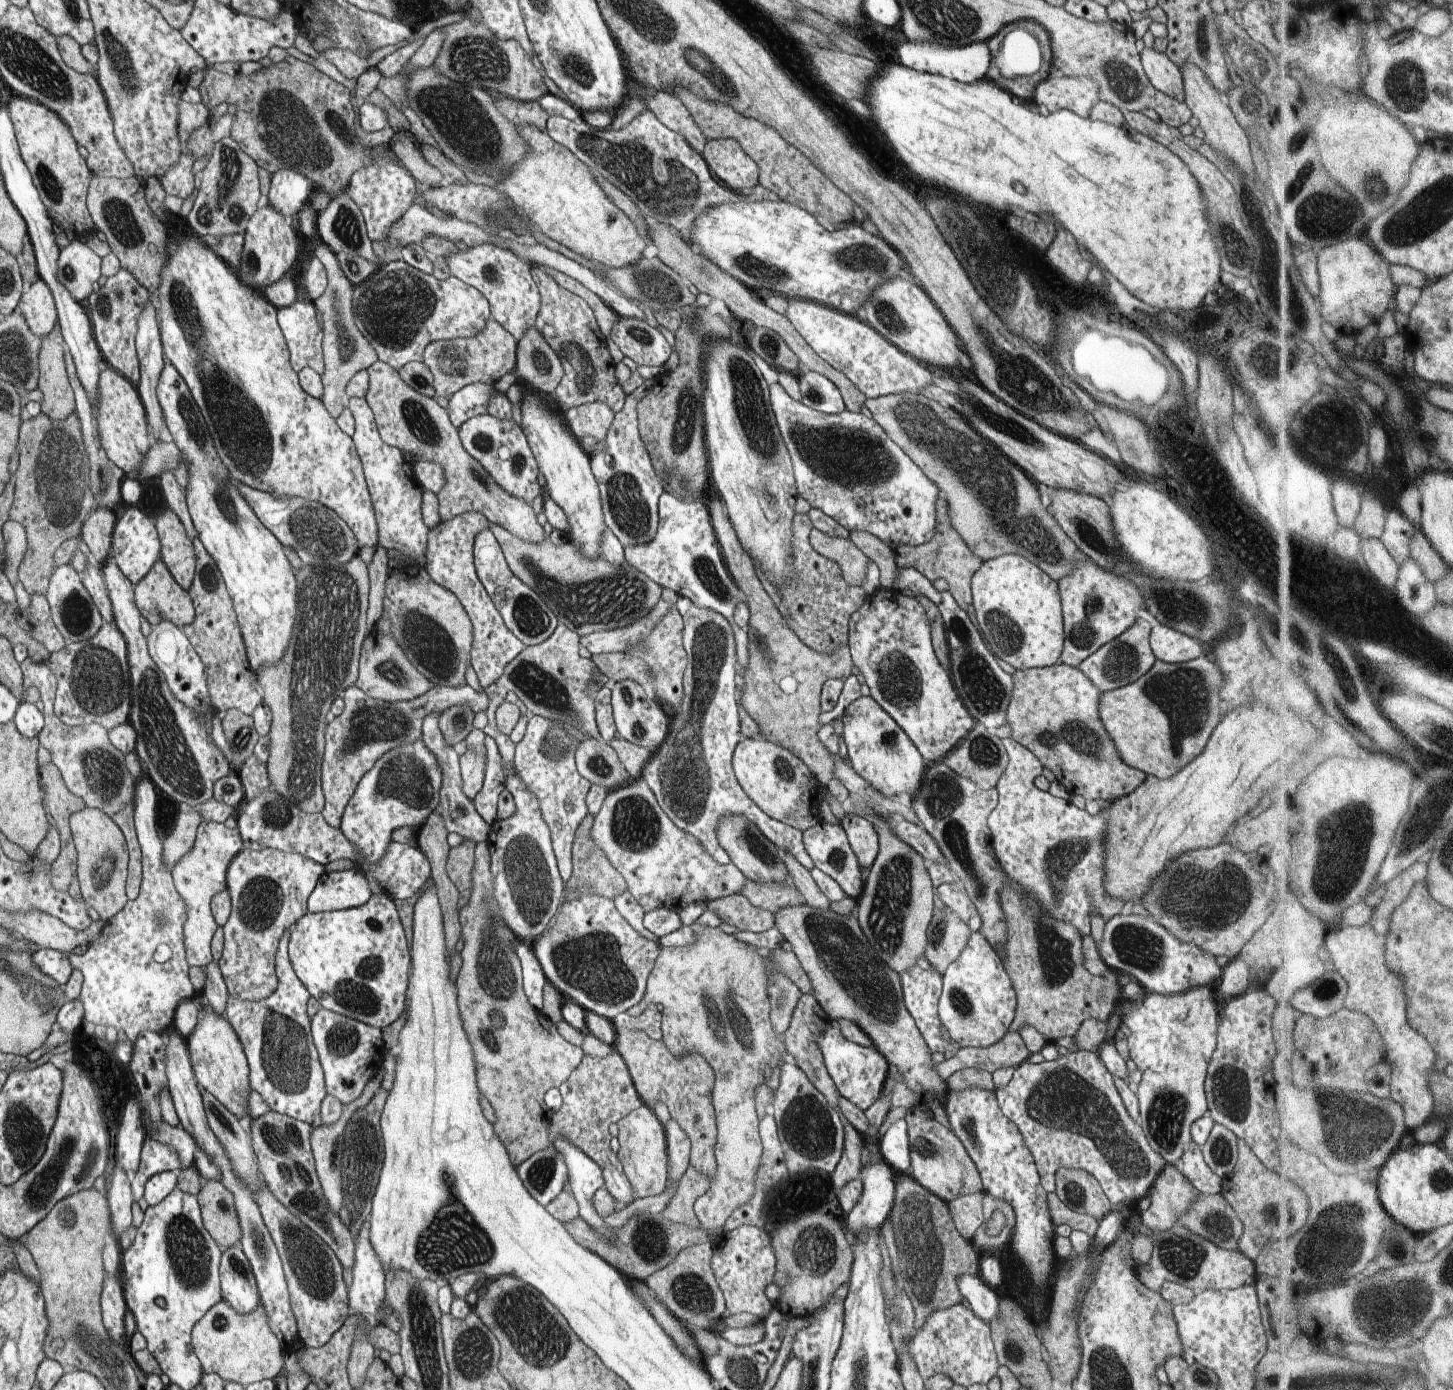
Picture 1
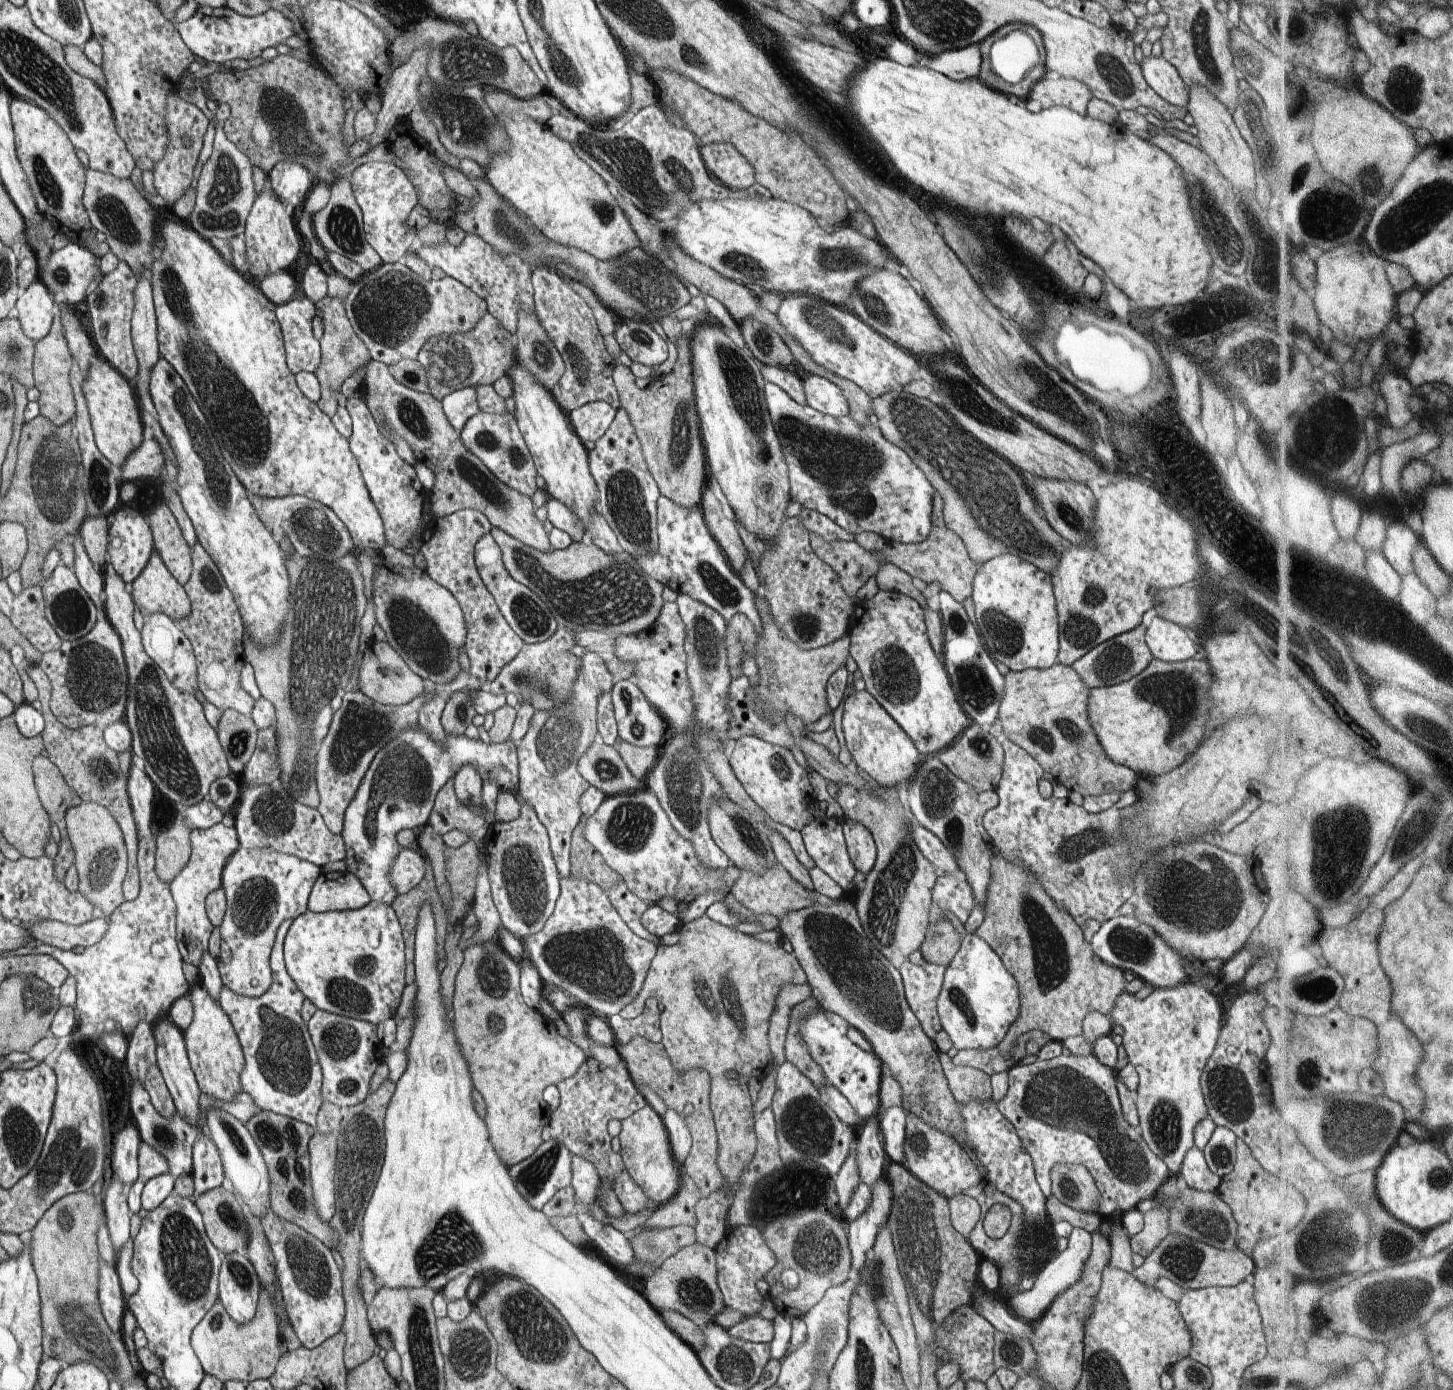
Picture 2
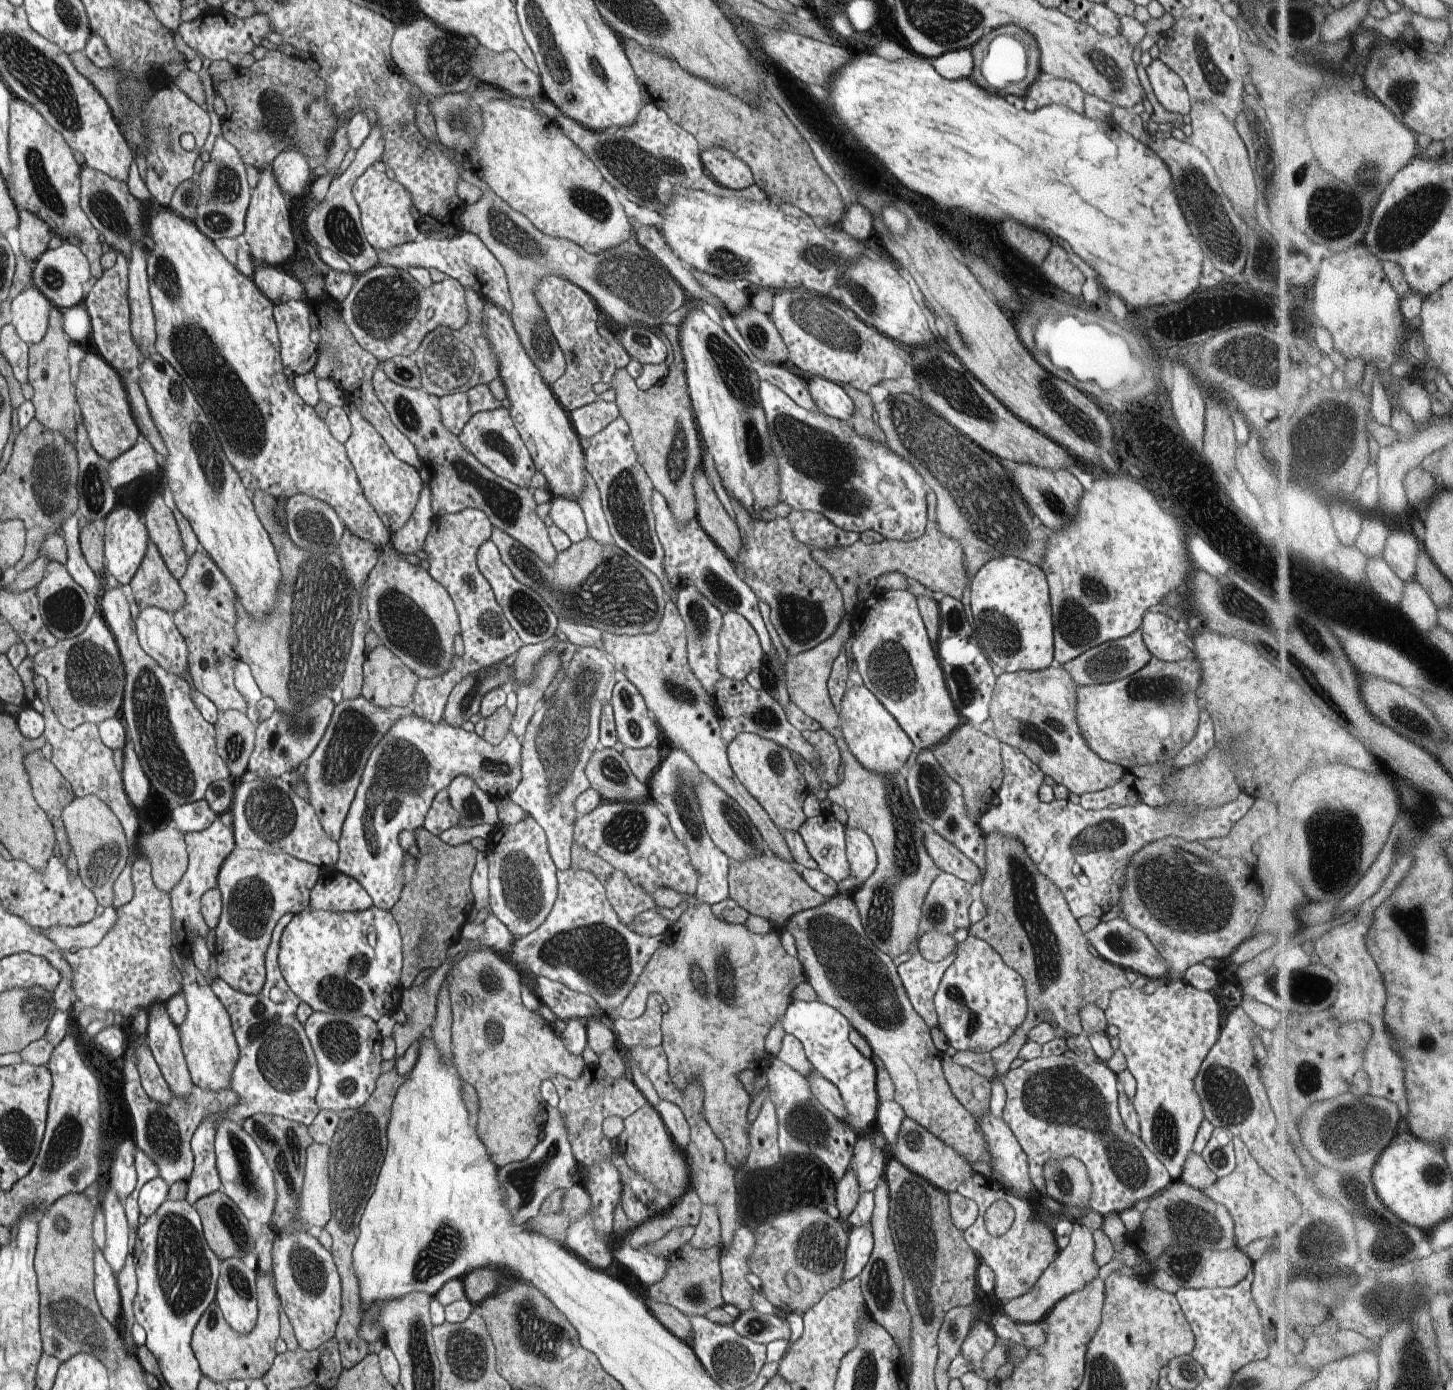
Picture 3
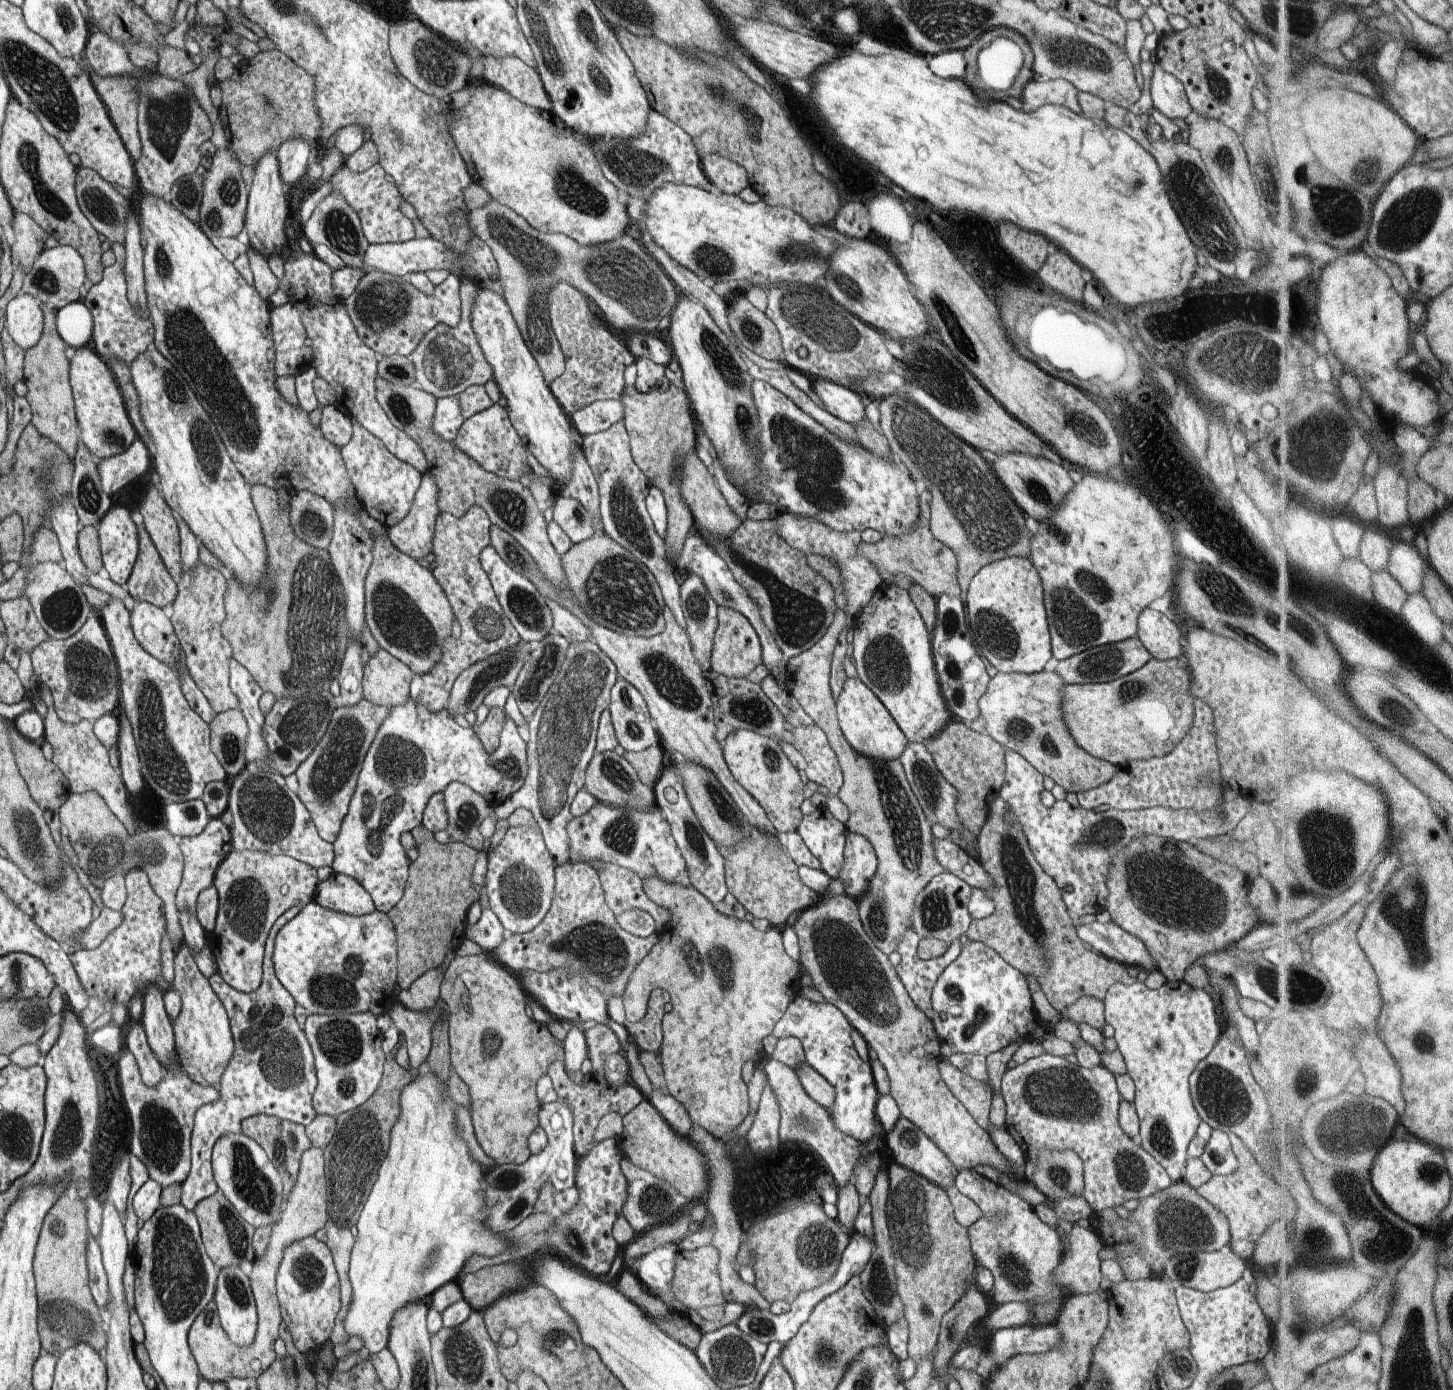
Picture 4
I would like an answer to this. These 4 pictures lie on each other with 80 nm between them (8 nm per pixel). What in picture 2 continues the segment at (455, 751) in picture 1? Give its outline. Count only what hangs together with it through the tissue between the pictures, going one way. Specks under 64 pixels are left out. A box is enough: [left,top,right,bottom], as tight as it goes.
[419,509,525,842]

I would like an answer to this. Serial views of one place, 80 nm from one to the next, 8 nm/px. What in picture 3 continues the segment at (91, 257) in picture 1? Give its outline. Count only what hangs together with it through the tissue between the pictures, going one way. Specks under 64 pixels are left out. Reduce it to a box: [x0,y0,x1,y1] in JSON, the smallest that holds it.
[30,242,90,309]

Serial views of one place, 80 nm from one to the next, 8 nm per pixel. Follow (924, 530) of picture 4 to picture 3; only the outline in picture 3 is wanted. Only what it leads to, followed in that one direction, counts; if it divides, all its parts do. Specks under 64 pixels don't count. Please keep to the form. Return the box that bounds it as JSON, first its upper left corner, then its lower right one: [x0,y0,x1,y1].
[811,492,971,616]

